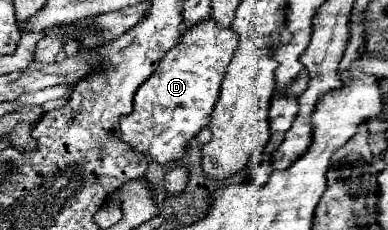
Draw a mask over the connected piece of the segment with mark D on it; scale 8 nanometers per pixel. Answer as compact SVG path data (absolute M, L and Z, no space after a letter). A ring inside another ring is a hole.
M212 19L186 29L178 43L162 57L150 79L136 91L134 111L128 117L122 117L120 125L124 143L160 165L180 161L186 153L186 143L210 123L224 69L232 61L234 49L236 35L232 29L222 29L214 25Z

